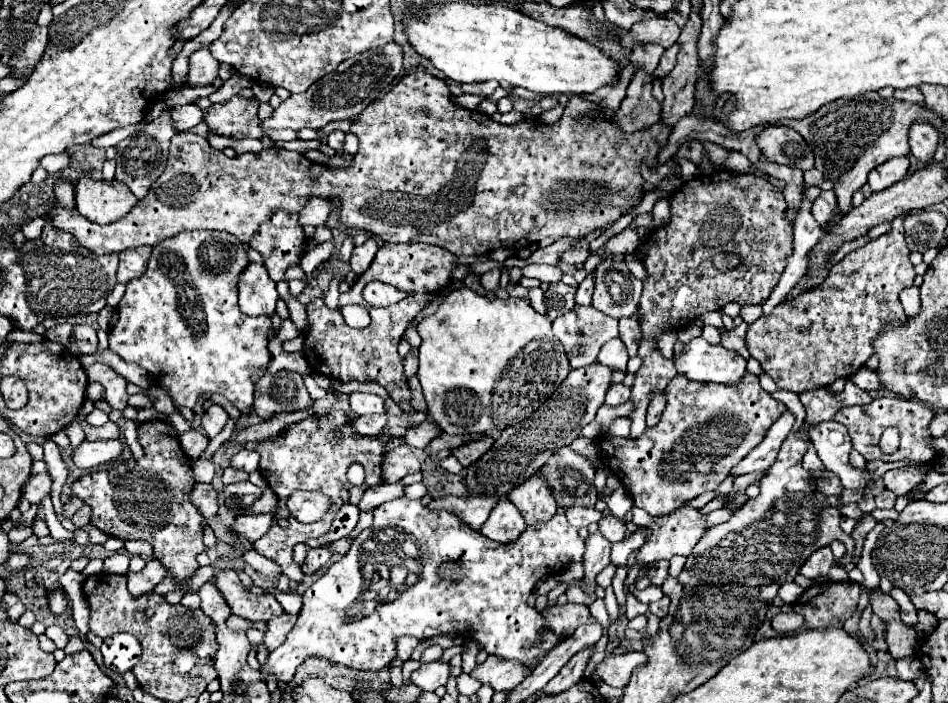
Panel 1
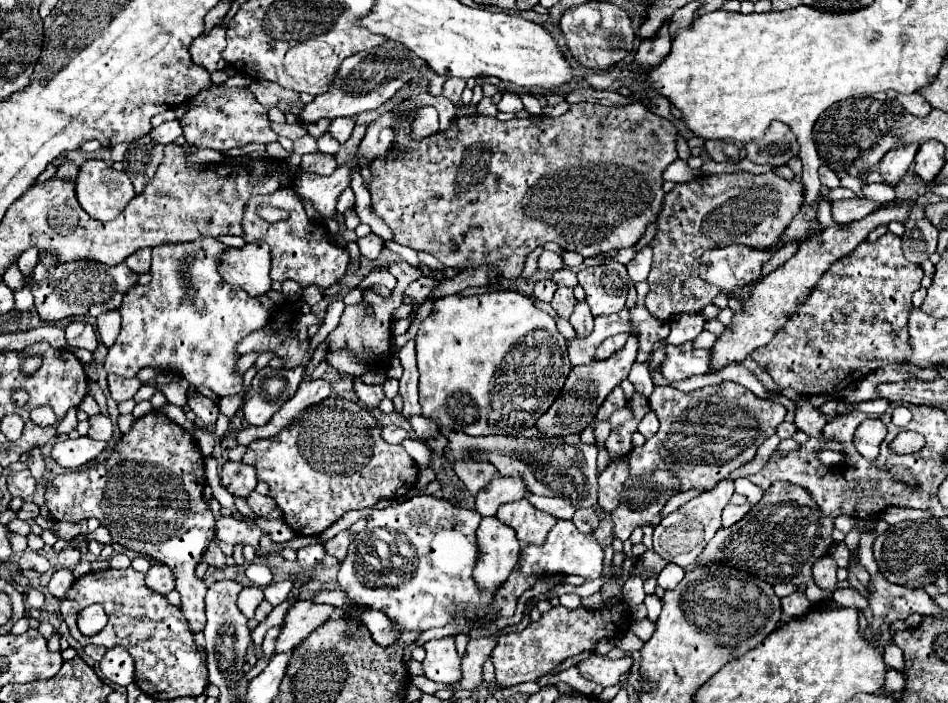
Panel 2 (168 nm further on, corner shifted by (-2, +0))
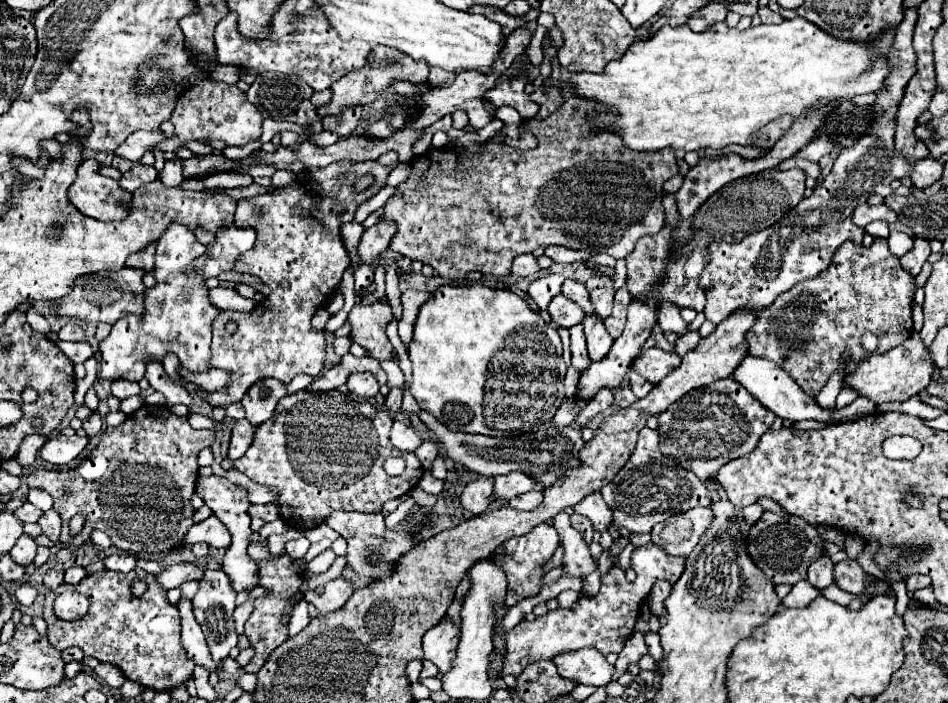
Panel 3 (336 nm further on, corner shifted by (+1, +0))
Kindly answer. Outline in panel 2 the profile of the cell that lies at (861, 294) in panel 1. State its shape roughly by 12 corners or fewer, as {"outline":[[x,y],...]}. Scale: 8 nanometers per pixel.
{"outline":[[900,237],[860,243],[752,359],[832,395],[912,355]]}

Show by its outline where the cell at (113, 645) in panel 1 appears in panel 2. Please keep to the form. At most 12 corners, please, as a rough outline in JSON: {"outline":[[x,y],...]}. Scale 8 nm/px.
{"outline":[[112,647],[100,661],[104,677],[116,685],[134,681],[134,659]]}

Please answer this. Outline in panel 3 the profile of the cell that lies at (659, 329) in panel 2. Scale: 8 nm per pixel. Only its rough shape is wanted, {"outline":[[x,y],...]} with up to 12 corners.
{"outline":[[655,327],[643,345],[645,349],[659,347],[675,353],[673,345],[663,337],[661,327]]}

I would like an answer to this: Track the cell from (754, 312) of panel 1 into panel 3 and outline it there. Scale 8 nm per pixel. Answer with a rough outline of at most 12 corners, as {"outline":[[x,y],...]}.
{"outline":[[905,11],[873,125],[779,223],[713,243],[705,317],[761,311],[829,267],[869,195],[911,165],[895,153],[915,75]]}

